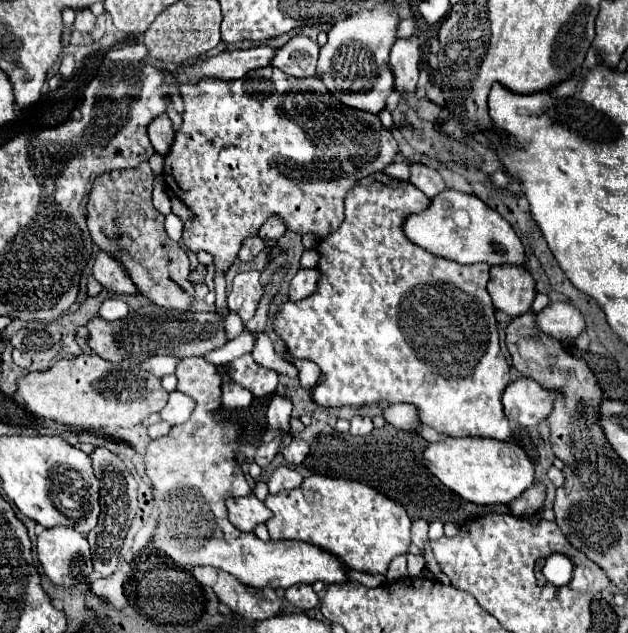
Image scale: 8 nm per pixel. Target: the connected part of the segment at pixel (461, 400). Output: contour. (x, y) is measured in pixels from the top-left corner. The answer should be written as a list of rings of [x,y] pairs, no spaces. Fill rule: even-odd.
[[[373,173],[365,179],[359,179],[345,197],[345,221],[343,221],[343,225],[333,235],[323,237],[319,241],[319,245],[315,247],[321,255],[319,263],[317,263],[317,269],[321,271],[317,291],[301,301],[283,303],[273,319],[273,331],[287,343],[289,353],[295,359],[311,359],[321,367],[323,379],[313,389],[313,399],[321,407],[343,407],[343,405],[361,407],[361,405],[381,403],[381,401],[385,401],[389,405],[391,403],[411,403],[417,407],[419,421],[423,425],[429,425],[447,437],[487,437],[487,439],[497,439],[503,443],[515,443],[513,431],[511,431],[509,421],[503,415],[503,407],[501,407],[501,391],[511,381],[511,373],[509,373],[511,367],[501,353],[495,309],[493,309],[491,297],[485,289],[487,279],[489,279],[489,265],[487,263],[459,265],[455,261],[425,253],[425,249],[409,243],[403,237],[401,223],[403,223],[405,215],[411,215],[413,211],[423,211],[425,207],[429,207],[429,199],[421,191],[417,191],[417,187],[413,187],[409,181],[399,181],[399,179],[393,179],[385,173]]]

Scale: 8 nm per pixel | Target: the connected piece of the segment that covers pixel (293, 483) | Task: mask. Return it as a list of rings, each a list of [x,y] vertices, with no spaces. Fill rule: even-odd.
[[[279,467],[279,469],[275,469],[271,473],[267,485],[269,485],[269,493],[277,495],[279,491],[291,491],[291,489],[299,487],[301,481],[303,481],[303,477],[295,469],[291,469],[291,467]]]

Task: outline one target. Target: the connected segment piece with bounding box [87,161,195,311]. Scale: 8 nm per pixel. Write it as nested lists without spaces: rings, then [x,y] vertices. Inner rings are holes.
[[[147,161],[133,169],[103,173],[89,193],[87,225],[93,241],[113,257],[121,259],[141,295],[165,309],[189,311],[195,295],[195,289],[187,279],[189,259],[185,249],[165,235],[165,215],[161,215],[151,203],[153,181],[155,175]]]

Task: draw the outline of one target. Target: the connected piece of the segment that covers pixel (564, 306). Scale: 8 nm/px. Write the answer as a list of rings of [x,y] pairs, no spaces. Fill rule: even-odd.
[[[549,303],[537,315],[537,327],[559,341],[565,341],[581,335],[587,325],[583,313],[571,303]]]

